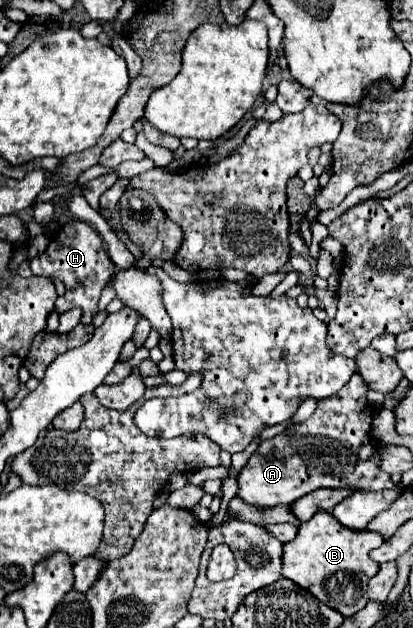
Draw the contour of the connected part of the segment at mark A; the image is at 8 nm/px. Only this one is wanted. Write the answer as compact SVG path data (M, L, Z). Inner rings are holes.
M358 373L332 397L318 401L314 415L310 415L304 423L290 425L290 431L282 431L280 435L262 441L254 455L244 465L238 475L238 497L254 507L274 507L274 505L292 505L300 497L320 489L320 487L352 487L362 491L378 491L378 489L394 489L396 483L388 473L380 471L380 457L376 457L376 443L370 437L372 425L372 407L366 401L368 387L362 383Z

